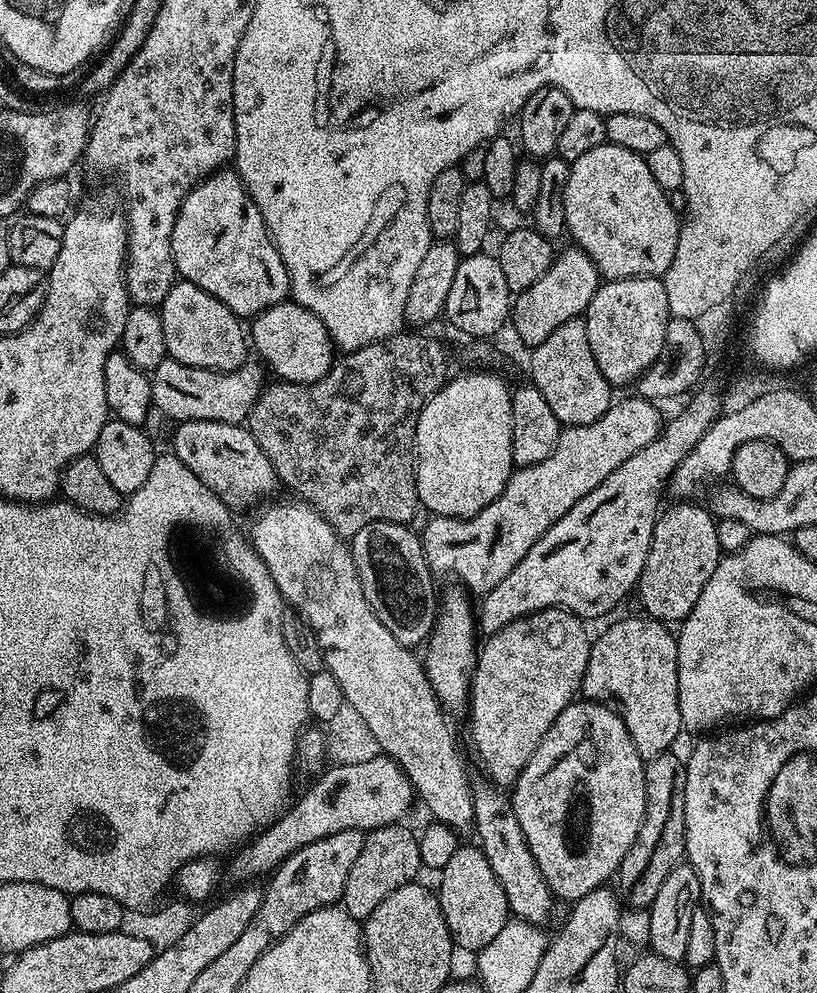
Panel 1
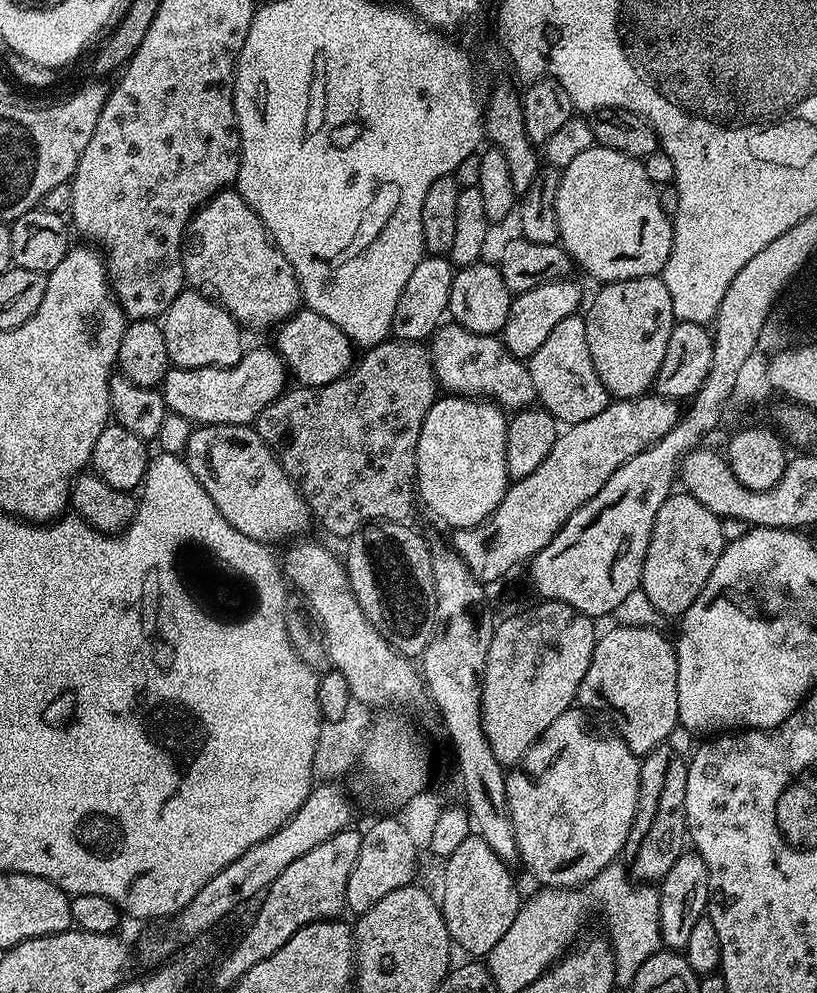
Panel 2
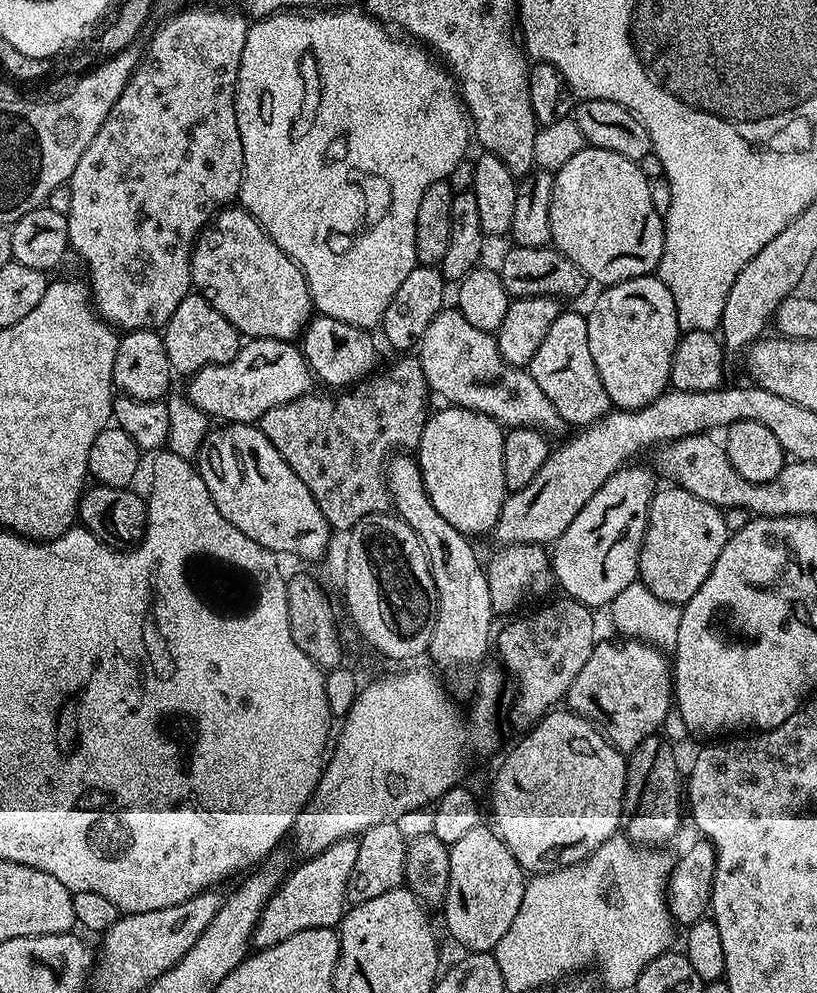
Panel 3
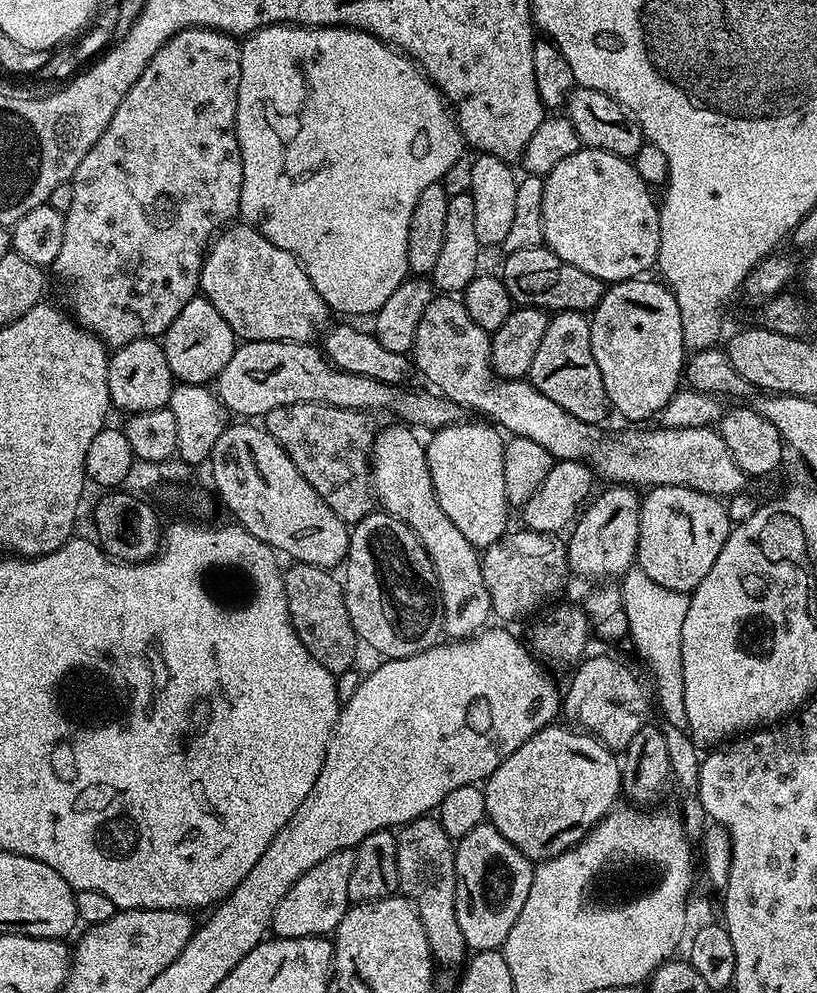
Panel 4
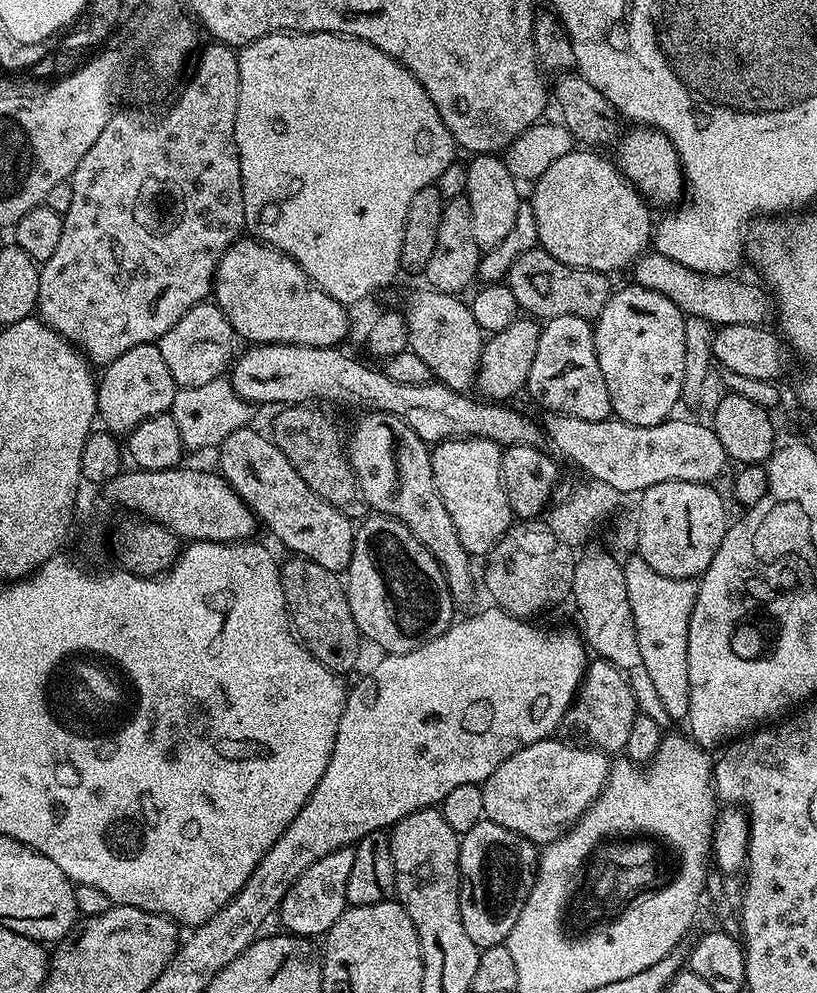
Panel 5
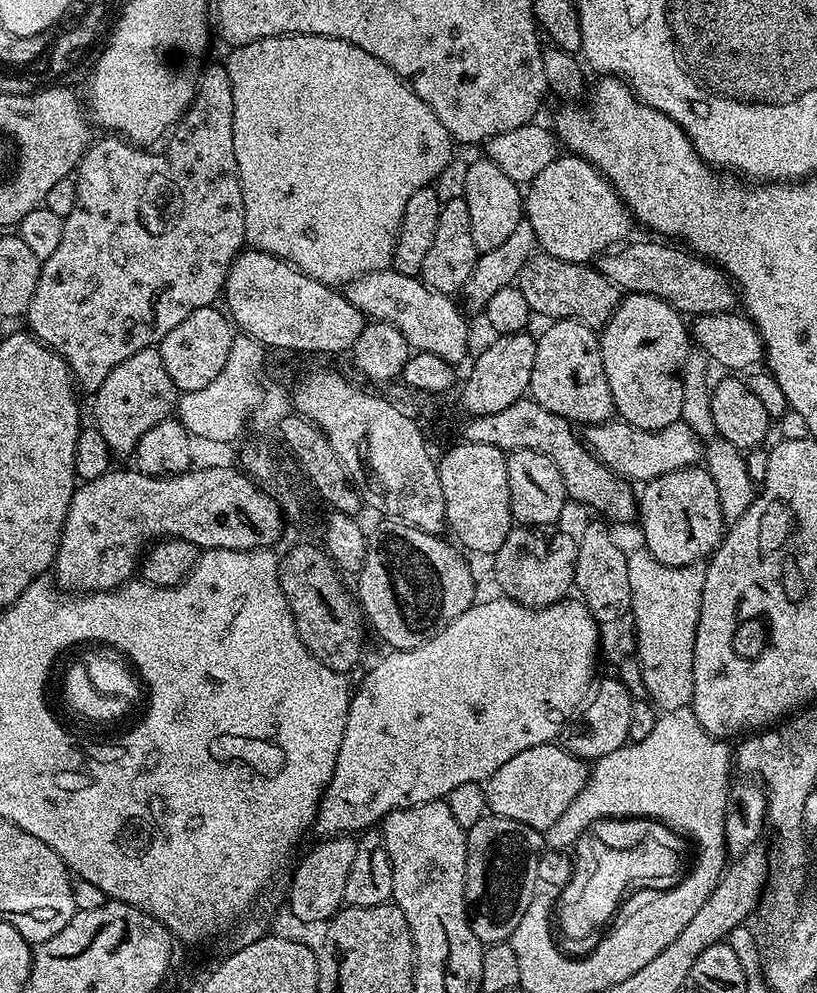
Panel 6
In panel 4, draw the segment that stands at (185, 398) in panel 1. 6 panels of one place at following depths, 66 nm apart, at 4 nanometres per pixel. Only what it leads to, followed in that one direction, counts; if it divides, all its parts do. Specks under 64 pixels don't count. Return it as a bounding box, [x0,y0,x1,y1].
[214,340,465,430]

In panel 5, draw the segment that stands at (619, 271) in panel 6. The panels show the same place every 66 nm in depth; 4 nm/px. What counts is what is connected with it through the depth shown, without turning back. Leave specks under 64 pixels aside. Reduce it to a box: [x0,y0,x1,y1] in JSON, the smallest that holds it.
[630,250,774,326]

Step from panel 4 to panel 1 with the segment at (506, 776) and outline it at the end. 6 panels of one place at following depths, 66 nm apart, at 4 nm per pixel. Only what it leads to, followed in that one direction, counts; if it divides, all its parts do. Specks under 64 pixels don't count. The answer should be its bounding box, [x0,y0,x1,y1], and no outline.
[510,698,646,902]

